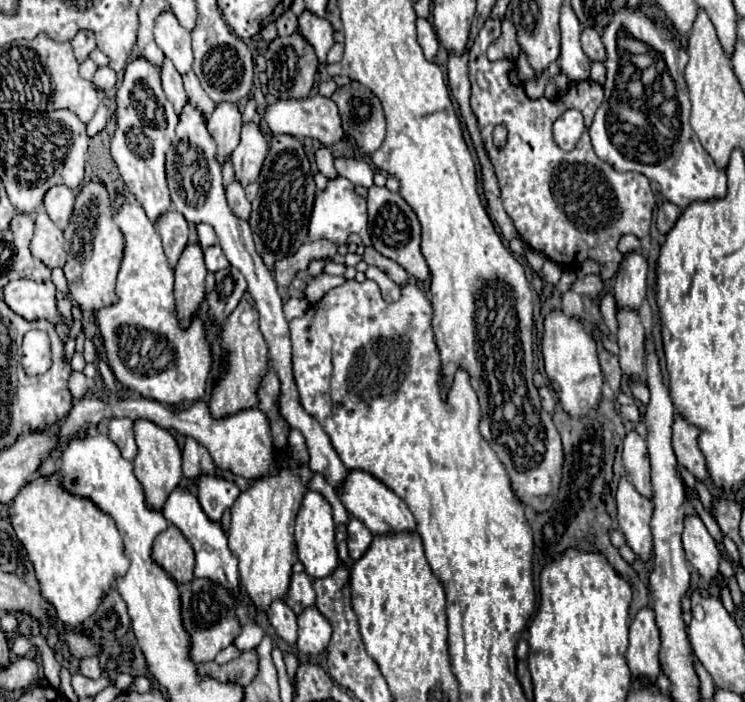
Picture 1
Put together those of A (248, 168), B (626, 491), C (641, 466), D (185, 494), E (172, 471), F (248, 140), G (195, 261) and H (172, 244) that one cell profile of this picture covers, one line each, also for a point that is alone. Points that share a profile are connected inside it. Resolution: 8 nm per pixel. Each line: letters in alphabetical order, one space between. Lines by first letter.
A F
B
C
D
E
G
H

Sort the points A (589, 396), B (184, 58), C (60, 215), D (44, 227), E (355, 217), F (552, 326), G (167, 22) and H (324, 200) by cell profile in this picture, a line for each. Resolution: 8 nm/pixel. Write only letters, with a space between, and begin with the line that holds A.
A F
B G
C
D
E H

